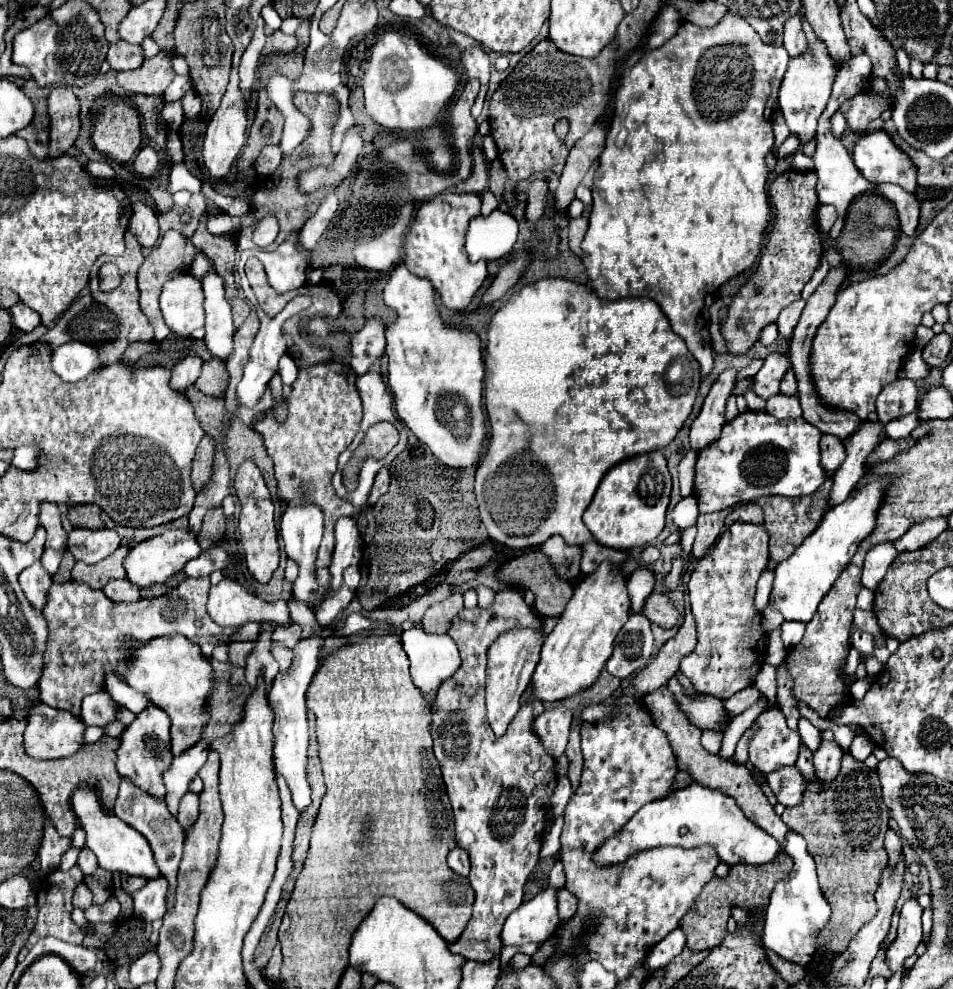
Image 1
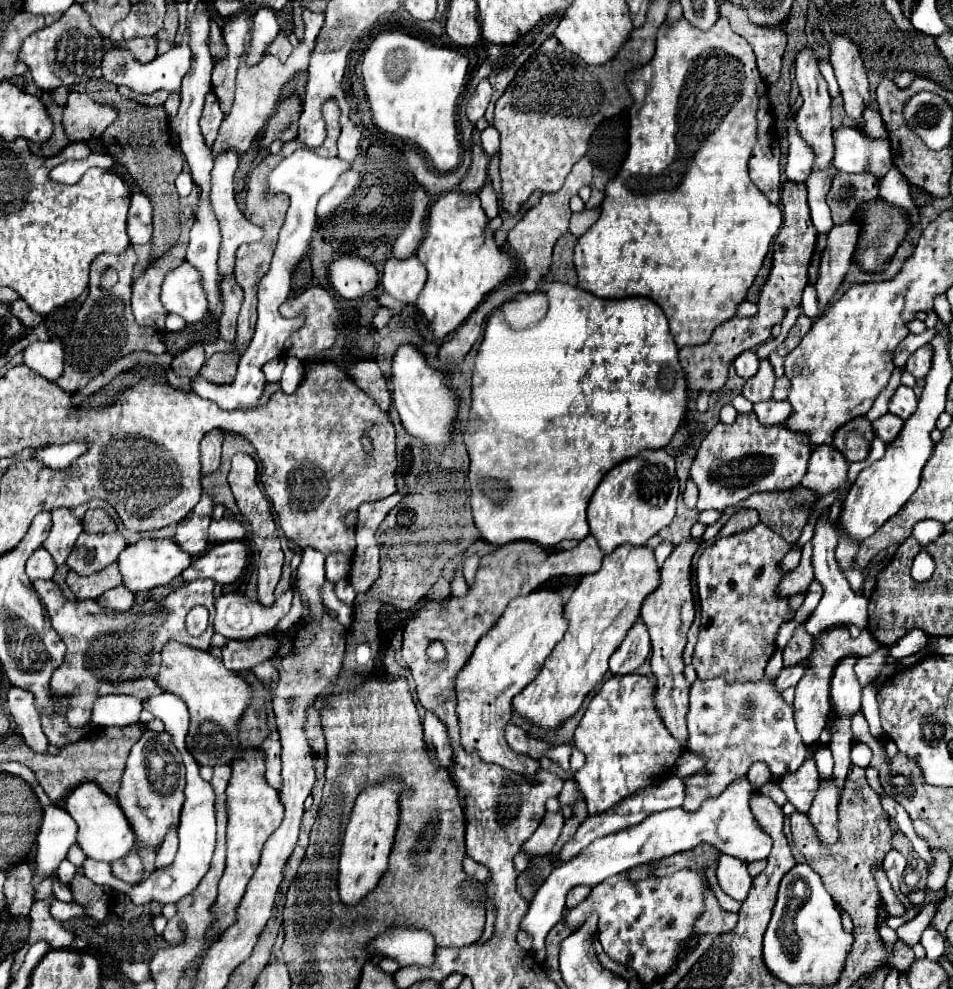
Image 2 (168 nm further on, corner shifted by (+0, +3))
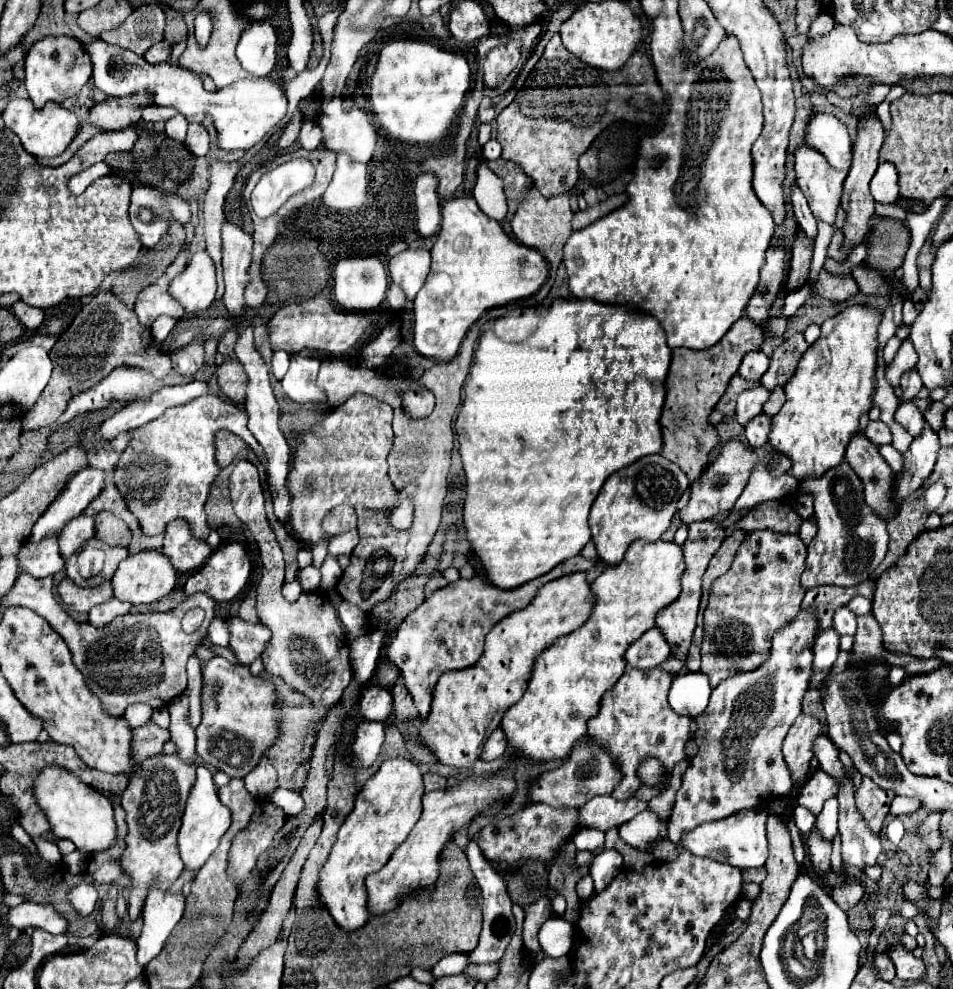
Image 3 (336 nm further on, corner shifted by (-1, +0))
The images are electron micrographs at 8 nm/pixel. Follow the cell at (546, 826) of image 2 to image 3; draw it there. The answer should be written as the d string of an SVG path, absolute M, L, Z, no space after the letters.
M595 796L579 810L579 816L587 828L597 828L607 832L613 826L621 826L629 822L645 808L647 802L637 798L615 800L613 796Z

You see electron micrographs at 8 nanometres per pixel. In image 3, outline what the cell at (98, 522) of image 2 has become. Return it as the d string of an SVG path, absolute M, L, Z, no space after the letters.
M99 512L95 516L95 522L97 522L97 538L103 540L105 544L125 546L131 540L131 530L121 518L109 512Z

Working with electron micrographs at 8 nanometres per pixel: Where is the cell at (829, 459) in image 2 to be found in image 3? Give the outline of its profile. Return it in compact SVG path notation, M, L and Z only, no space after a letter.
M843 462L837 468L825 472L821 478L807 478L801 482L801 492L811 492L815 498L815 518L819 532L809 542L803 588L815 588L823 584L857 586L865 582L873 570L883 562L889 546L887 522L881 522L877 514L865 504L863 482L855 470Z

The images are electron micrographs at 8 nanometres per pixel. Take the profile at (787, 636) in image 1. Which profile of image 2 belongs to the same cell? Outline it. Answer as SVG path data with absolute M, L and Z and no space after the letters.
M826 509L824 513L818 515L818 521L814 525L814 537L812 537L812 545L814 545L814 551L812 551L814 579L822 583L824 595L822 595L816 611L804 623L804 629L810 635L818 635L818 631L826 631L826 629L836 627L836 625L858 625L860 629L866 629L866 625L868 625L868 599L866 597L858 597L850 589L842 569L836 565L836 557L834 557L836 543L838 543L836 523L830 521L830 509Z

